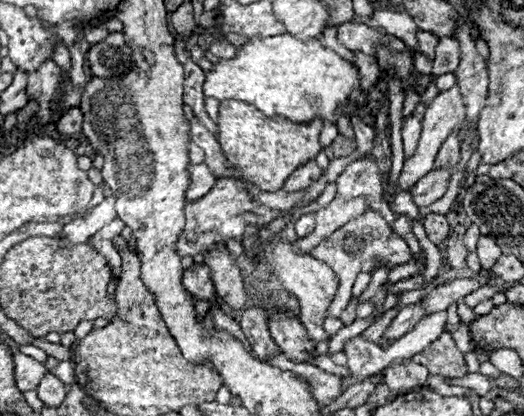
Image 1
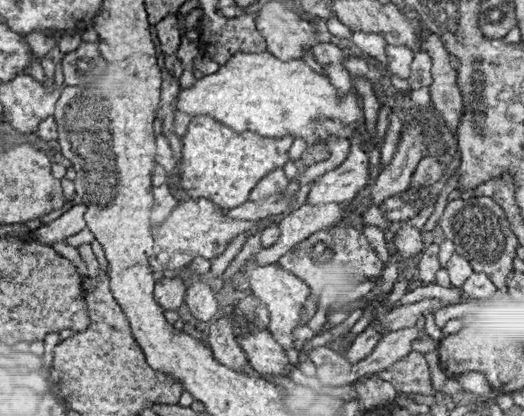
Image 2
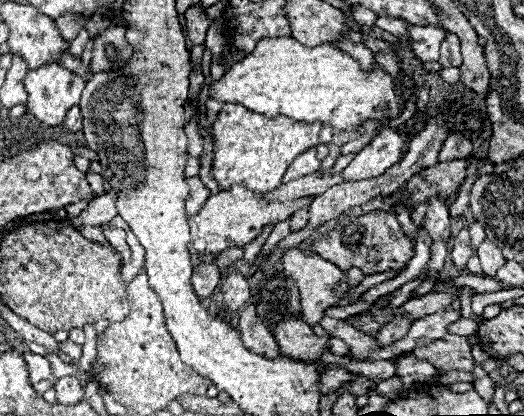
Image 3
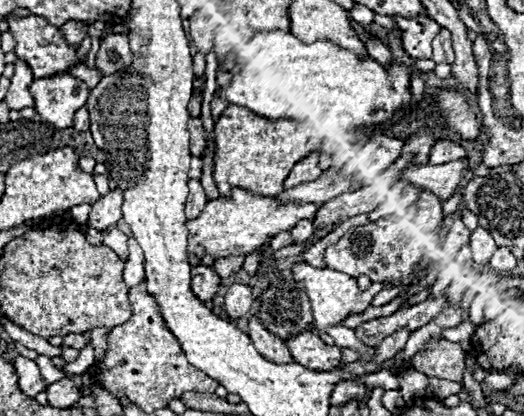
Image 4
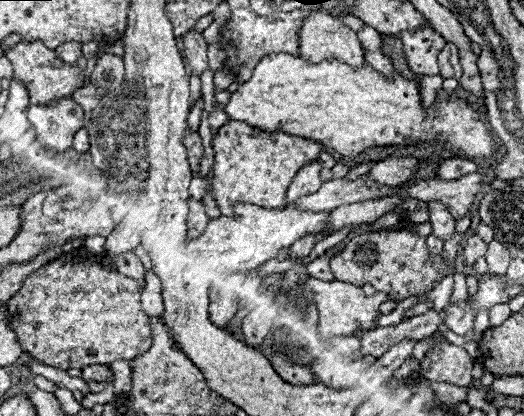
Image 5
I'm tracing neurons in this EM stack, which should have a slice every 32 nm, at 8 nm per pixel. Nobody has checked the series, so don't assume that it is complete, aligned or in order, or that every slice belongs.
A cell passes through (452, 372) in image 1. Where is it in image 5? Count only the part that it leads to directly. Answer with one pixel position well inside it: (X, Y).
(448, 363)

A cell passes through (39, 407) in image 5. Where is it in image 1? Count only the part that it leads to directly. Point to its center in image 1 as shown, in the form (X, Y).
(28, 372)

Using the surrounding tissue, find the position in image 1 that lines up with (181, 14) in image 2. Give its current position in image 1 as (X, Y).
(197, 3)

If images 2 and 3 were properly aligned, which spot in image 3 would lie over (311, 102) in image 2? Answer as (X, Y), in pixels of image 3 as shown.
(338, 84)

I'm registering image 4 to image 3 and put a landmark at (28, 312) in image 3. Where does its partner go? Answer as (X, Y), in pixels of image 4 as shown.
(24, 318)

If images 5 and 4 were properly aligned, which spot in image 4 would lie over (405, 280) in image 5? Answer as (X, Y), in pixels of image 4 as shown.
(400, 273)

